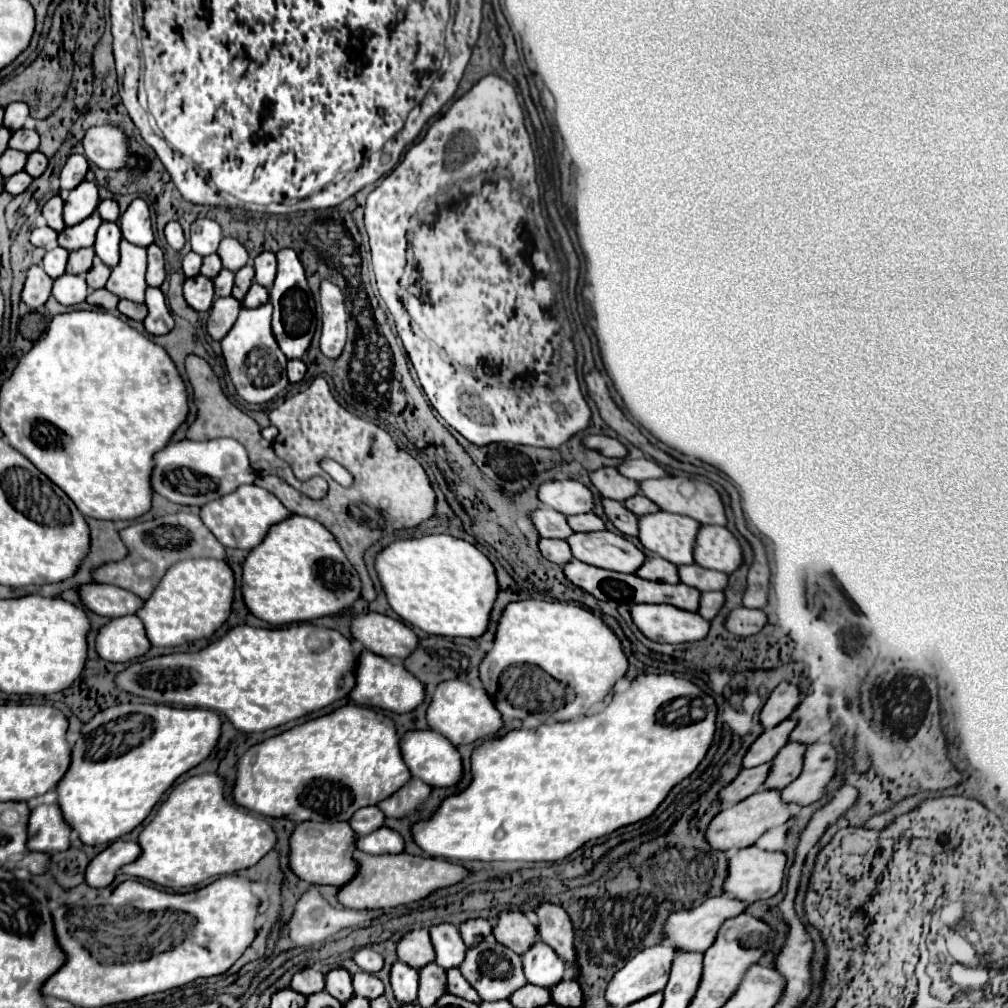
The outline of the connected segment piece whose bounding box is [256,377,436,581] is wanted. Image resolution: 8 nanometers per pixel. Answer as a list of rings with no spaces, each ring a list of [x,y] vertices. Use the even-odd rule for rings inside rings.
[[[324,377],[314,379],[308,389],[278,405],[270,413],[270,421],[280,429],[280,435],[274,439],[276,455],[288,461],[288,465],[318,469],[310,475],[324,477],[330,491],[324,499],[314,501],[278,477],[258,477],[256,485],[274,493],[294,515],[312,517],[326,525],[336,535],[362,581],[372,581],[364,563],[364,553],[370,545],[400,529],[416,527],[436,513],[436,493],[424,467],[410,453],[400,451],[386,429],[360,419],[342,407]],[[322,457],[330,457],[346,467],[354,477],[352,485],[342,487],[330,479],[330,475],[318,465]]]

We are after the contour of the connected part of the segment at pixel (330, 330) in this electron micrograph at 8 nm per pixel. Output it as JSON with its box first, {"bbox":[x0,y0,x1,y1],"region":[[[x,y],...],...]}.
{"bbox":[318,280,350,359],"region":[[[330,280],[321,282],[318,303],[321,307],[320,349],[326,357],[336,359],[347,342],[347,322],[350,318],[342,290]]]}

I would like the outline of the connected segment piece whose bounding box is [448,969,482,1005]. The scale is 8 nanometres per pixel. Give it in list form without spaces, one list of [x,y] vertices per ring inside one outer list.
[[[450,969],[450,971],[448,971],[448,993],[456,995],[456,997],[462,997],[462,999],[466,999],[466,1001],[478,1003],[478,1005],[482,1003],[482,999],[478,997],[476,989],[472,989],[472,987],[468,985],[468,981],[460,975],[458,969]]]

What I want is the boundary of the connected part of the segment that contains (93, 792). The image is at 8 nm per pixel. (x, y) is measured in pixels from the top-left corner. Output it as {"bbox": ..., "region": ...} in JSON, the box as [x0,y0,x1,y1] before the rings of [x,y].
{"bbox":[58,703,222,845],"region":[[[126,703],[100,711],[82,727],[82,735],[72,749],[72,763],[66,777],[58,783],[58,805],[64,819],[78,831],[84,845],[112,843],[134,831],[158,805],[174,781],[200,765],[220,739],[222,721],[216,713],[204,709],[182,709],[158,703]]]}

